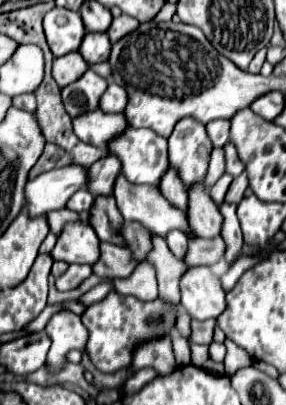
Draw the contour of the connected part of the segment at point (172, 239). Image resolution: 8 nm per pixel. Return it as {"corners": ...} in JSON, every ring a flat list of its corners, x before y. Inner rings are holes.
{"corners":[[170,230,166,236,166,244,174,256,182,258,186,254,186,248,188,248,188,238,184,234,180,234,180,230]]}

